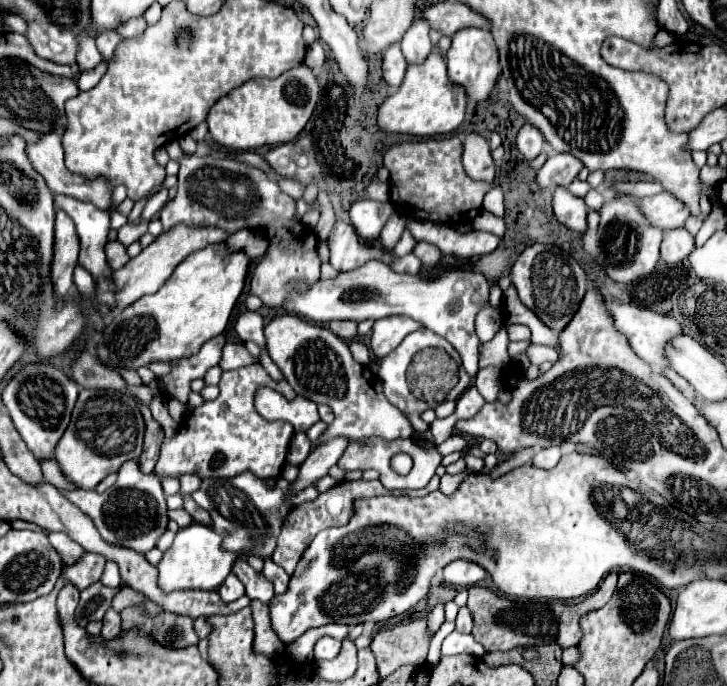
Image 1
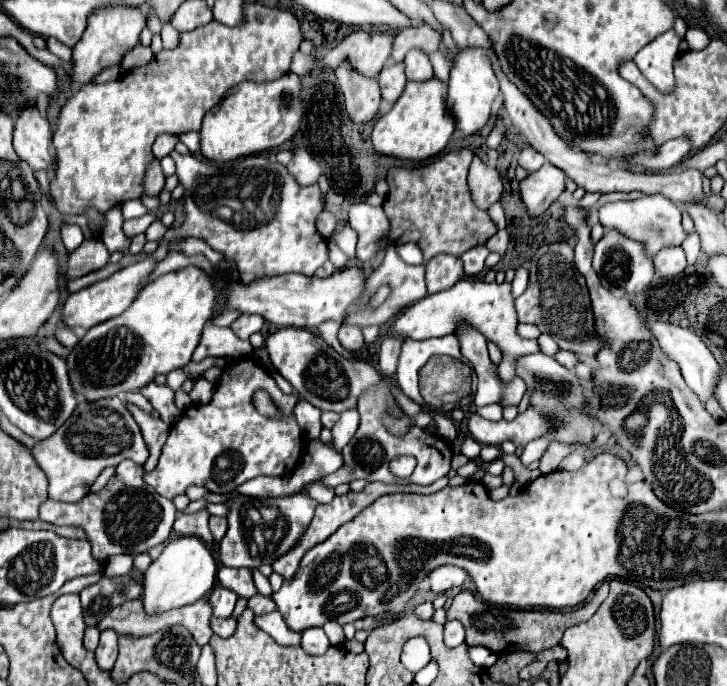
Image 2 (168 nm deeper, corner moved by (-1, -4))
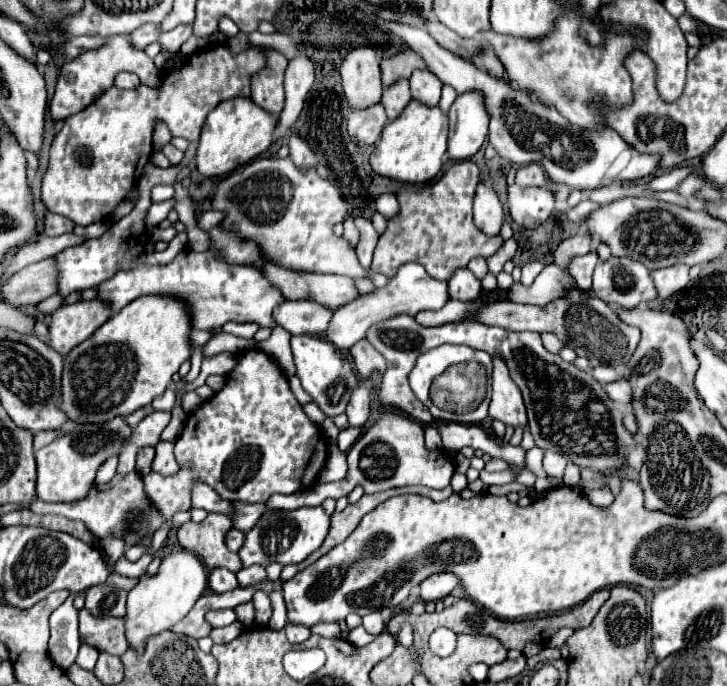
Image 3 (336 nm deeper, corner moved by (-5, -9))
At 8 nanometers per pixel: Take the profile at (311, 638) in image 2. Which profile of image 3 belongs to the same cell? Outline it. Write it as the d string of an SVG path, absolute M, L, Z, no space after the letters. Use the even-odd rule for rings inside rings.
M287 623L285 629L287 629L287 639L291 643L303 643L303 641L307 641L311 637L311 629L309 627L303 627L303 625L299 627L299 625Z

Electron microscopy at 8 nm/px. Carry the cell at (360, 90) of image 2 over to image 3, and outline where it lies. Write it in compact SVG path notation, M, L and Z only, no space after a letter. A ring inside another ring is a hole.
M381 103L369 105L365 109L353 109L349 115L349 135L357 145L373 145L387 123L387 115Z

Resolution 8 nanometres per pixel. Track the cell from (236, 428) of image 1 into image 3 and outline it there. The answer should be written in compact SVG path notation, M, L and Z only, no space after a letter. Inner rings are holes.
M249 349L237 359L235 369L227 375L225 387L207 399L197 411L189 413L181 435L175 441L175 457L179 463L175 475L163 477L151 471L143 477L147 497L153 499L165 517L191 507L191 489L195 481L207 483L227 501L239 499L247 503L265 503L273 493L295 493L317 479L327 457L327 443L319 427L303 413L301 403L291 393L289 381L281 373L279 365L263 351Z

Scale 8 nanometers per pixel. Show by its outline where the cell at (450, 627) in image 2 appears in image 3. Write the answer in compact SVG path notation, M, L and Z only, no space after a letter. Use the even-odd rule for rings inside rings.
M441 627L437 629L431 637L429 637L429 645L431 645L431 651L439 657L449 657L455 647L457 647L457 635L447 629L447 627Z

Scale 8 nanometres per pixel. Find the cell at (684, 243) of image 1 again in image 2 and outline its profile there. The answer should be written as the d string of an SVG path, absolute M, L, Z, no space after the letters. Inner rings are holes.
M681 246L679 248L663 248L659 254L655 254L653 264L655 264L655 272L661 278L677 276L679 272L683 272L687 268L685 252Z

